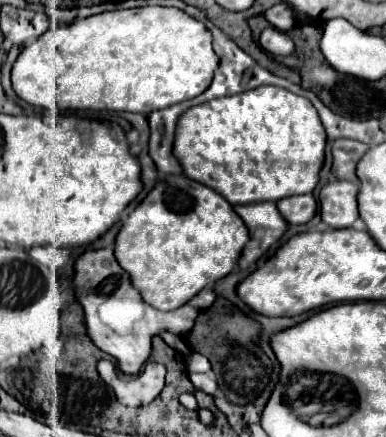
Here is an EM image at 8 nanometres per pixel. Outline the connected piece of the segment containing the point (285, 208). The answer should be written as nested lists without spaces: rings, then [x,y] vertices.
[[[299,195],[299,197],[287,197],[283,201],[277,201],[277,207],[291,225],[301,225],[313,219],[317,211],[317,201],[313,195]]]

